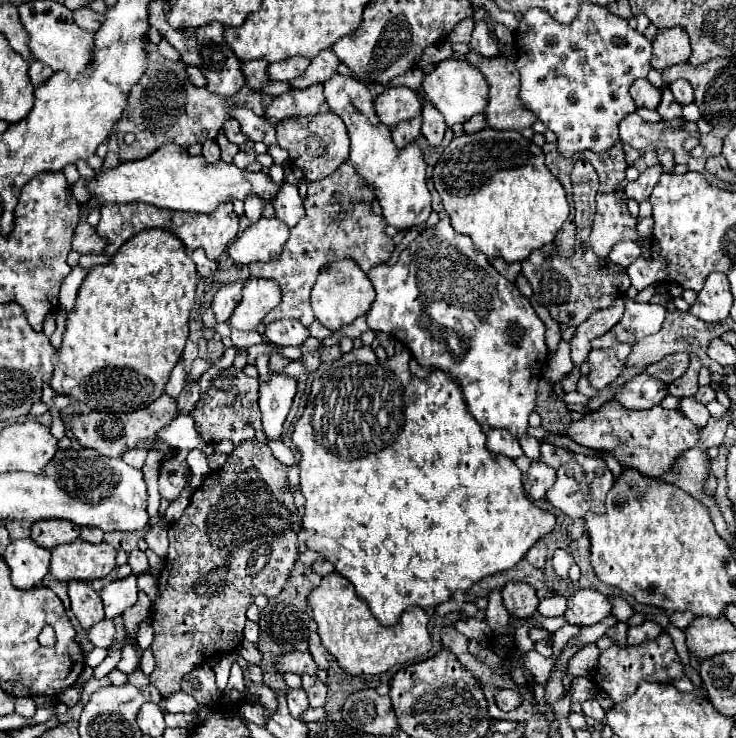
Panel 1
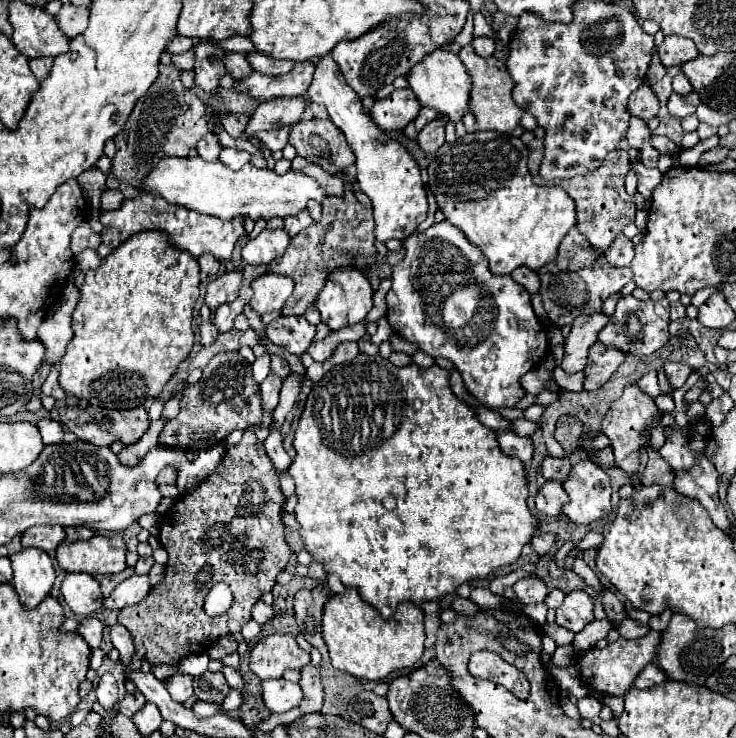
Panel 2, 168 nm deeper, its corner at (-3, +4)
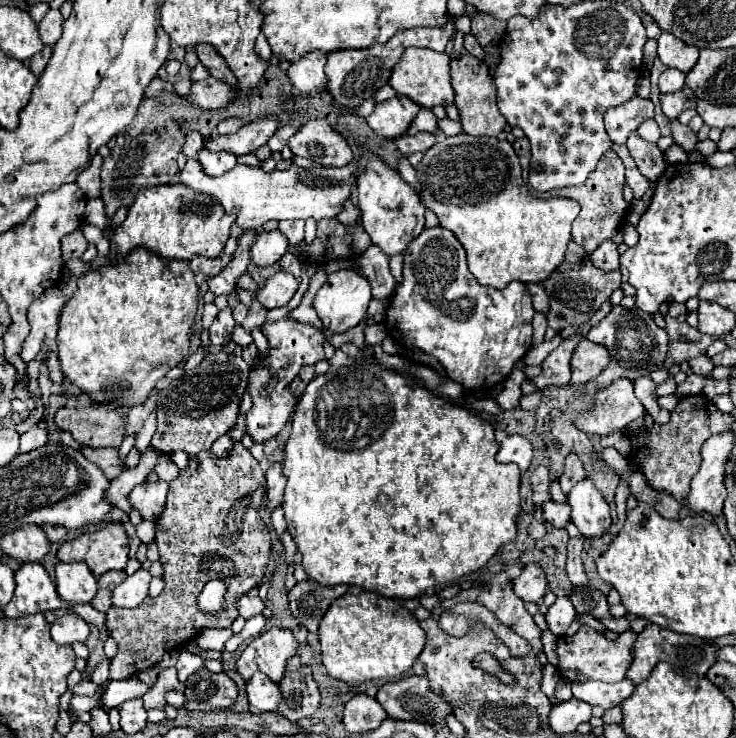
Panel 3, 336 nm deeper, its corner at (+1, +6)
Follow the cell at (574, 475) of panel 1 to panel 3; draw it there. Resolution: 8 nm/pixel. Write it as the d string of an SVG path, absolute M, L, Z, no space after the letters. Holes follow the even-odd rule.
M586 477L578 481L568 493L568 505L572 507L572 523L584 537L600 537L610 525L610 509L596 485Z

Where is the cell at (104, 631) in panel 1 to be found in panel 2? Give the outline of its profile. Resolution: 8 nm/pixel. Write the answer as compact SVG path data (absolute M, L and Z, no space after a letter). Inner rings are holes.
M86 617L86 619L82 619L82 621L78 623L76 633L78 633L80 637L84 637L84 641L86 641L92 649L96 649L96 647L100 645L100 641L102 641L102 629L104 629L104 623L100 623L96 617Z

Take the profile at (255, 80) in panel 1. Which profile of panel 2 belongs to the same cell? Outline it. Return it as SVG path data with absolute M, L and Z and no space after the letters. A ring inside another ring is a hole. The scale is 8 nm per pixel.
M226 53L226 57L224 57L224 67L226 67L226 71L228 71L234 79L242 79L242 77L246 77L246 75L252 73L252 69L250 69L244 53Z

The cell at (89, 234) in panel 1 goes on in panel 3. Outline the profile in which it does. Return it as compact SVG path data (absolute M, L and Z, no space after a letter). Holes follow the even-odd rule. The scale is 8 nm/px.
M80 225L74 233L62 237L62 257L64 257L64 261L68 261L72 257L82 257L86 247L88 247L88 241L86 241L86 237L82 233L82 225Z

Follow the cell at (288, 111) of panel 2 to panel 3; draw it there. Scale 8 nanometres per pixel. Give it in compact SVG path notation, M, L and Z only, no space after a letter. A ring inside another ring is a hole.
M258 115L254 121L242 125L236 133L206 141L204 147L210 151L230 151L234 155L254 153L258 147L266 145L266 141L274 135L278 127L278 115Z

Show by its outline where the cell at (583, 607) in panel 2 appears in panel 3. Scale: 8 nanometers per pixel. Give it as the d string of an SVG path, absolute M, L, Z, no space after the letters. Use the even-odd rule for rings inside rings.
M558 597L556 603L548 609L546 613L546 621L548 621L548 627L554 635L562 637L566 635L568 627L572 625L572 621L576 619L576 613L574 613L574 605L568 597Z

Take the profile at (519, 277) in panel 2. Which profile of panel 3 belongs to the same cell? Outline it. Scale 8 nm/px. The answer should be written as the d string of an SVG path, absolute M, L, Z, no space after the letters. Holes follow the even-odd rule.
M526 285L530 295L532 295L532 301L534 301L534 309L540 311L540 313L548 313L548 295L544 291L542 285Z

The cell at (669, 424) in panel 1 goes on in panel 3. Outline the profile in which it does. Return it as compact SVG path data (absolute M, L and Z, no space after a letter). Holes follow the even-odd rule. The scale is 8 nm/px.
M618 379L608 389L600 391L596 405L582 419L576 419L580 431L606 437L614 431L622 431L632 419L644 415L644 405L636 399L630 379Z

